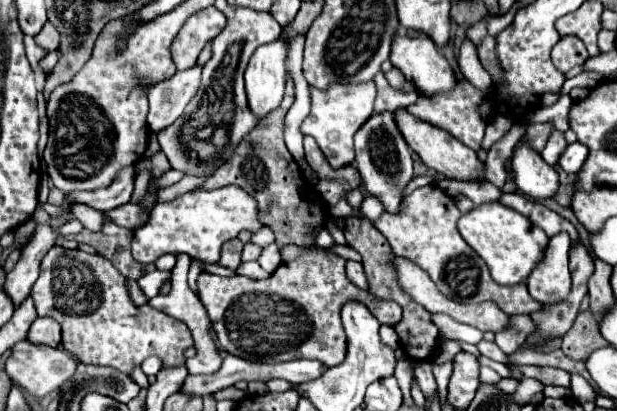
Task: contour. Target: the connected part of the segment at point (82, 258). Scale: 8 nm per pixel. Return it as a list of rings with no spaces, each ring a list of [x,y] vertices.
[[[62,246],[50,248],[40,264],[40,276],[30,292],[38,316],[28,330],[26,340],[32,344],[62,346],[82,364],[110,366],[128,376],[146,358],[158,356],[162,368],[182,366],[186,348],[194,346],[188,326],[152,306],[134,306],[128,298],[124,276],[102,254],[84,250],[68,250]]]

